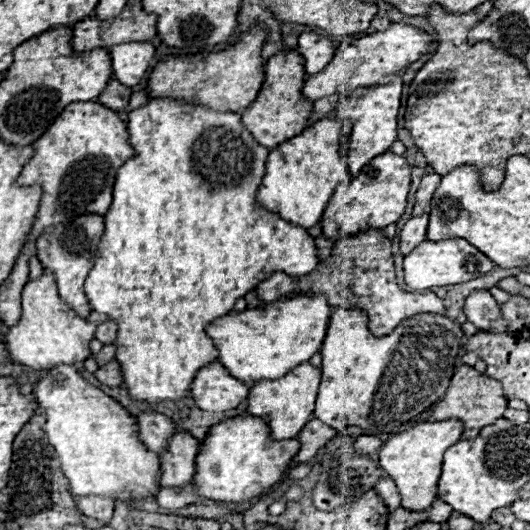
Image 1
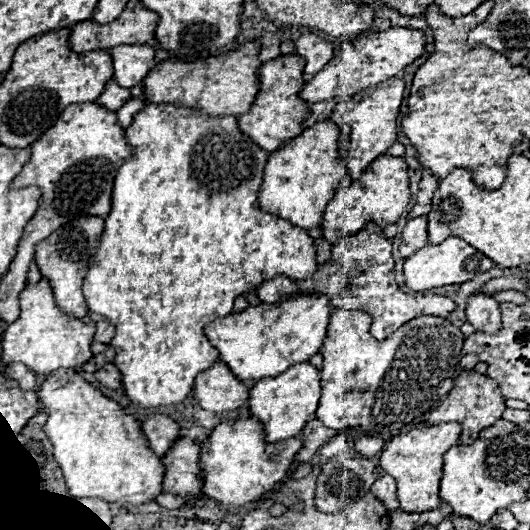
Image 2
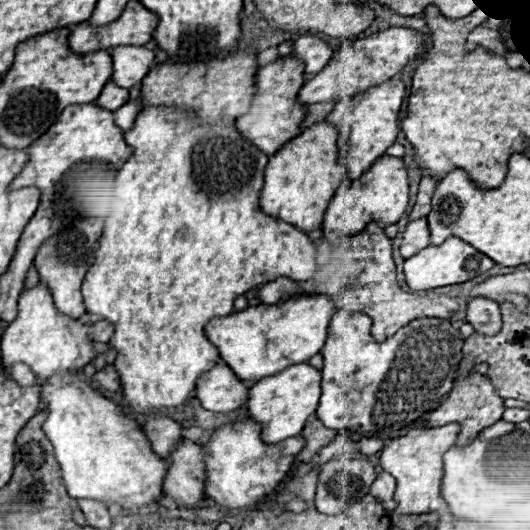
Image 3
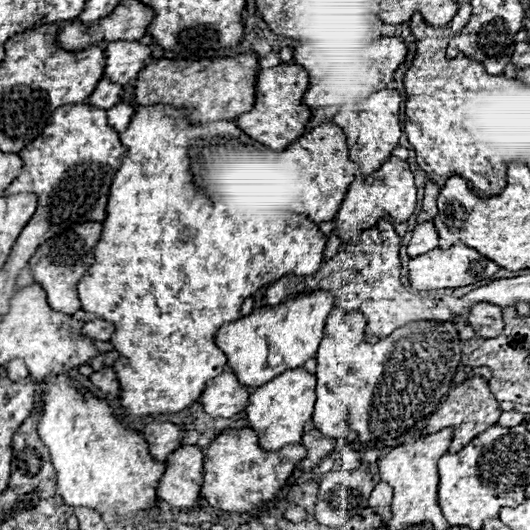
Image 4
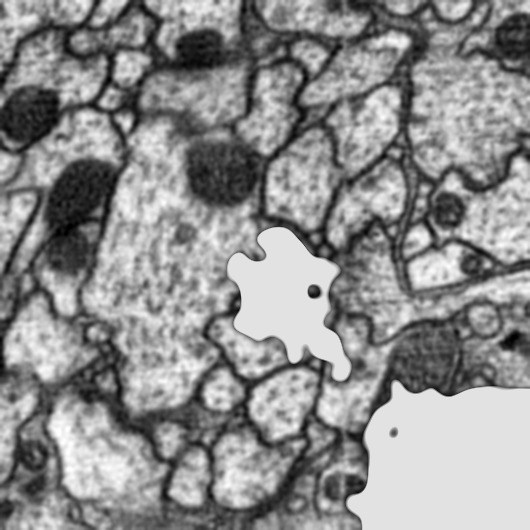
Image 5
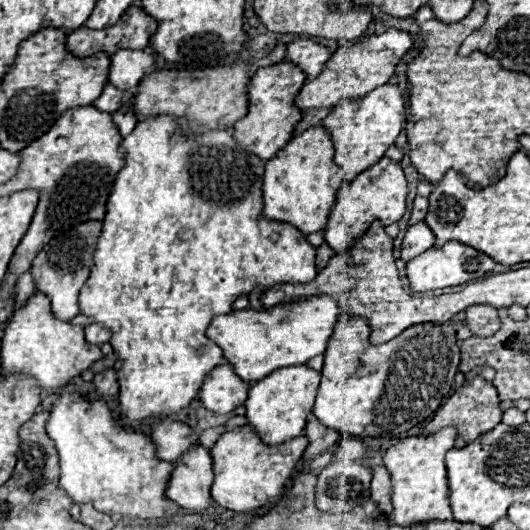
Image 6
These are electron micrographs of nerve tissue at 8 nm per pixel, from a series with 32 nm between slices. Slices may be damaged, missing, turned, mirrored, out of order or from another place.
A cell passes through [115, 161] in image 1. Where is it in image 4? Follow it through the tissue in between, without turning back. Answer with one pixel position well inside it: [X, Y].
[71, 167]

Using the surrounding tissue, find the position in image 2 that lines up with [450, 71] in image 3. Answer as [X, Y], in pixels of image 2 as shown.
[450, 71]

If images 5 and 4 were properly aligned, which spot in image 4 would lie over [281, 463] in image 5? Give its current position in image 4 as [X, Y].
[279, 470]

